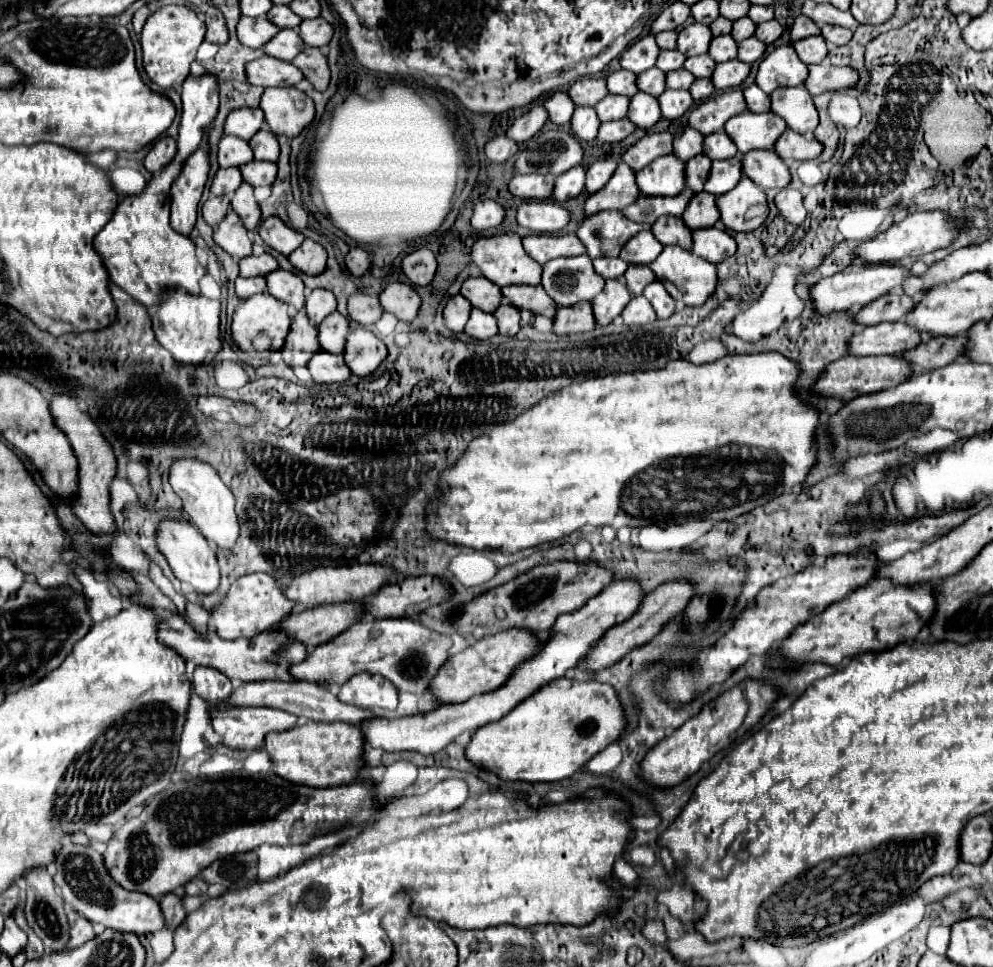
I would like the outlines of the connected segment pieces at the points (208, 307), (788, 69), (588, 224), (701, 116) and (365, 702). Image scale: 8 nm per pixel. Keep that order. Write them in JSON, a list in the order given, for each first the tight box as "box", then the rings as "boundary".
[{"box":[151,290,223,366],"boundary":[[[175,290],[173,294],[167,292],[165,300],[151,314],[157,342],[169,350],[179,364],[199,366],[205,362],[207,354],[219,354],[223,350],[223,342],[219,340],[219,300],[191,296],[185,290]]]},{"box":[757,46,807,94],"boundary":[[[779,46],[761,60],[757,70],[757,84],[771,94],[781,86],[801,86],[807,80],[807,64],[803,64],[793,46]]]},{"box":[577,210,651,258],"boundary":[[[603,210],[583,220],[581,228],[577,230],[577,236],[585,244],[591,258],[619,256],[621,248],[631,236],[649,228],[651,224],[627,220],[627,216],[623,216],[623,212],[619,210]]]},{"box":[689,90,747,134],"boundary":[[[725,90],[701,104],[697,104],[689,116],[689,126],[707,134],[723,130],[723,124],[731,118],[747,110],[747,102],[743,100],[741,90]]]},{"box":[337,674,399,712],"boundary":[[[355,674],[339,688],[337,698],[359,708],[381,708],[385,712],[395,712],[399,704],[399,690],[383,676]]]}]

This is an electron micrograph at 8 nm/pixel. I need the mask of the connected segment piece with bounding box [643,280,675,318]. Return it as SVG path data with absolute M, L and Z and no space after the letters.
M659 280L655 284L649 284L643 296L651 302L653 310L657 312L657 318L669 318L675 312L675 300L667 296L667 290L663 288L663 284L659 284Z

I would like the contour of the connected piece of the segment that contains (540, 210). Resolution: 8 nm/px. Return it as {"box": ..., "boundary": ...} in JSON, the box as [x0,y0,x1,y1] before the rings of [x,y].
{"box":[517,202,571,232],"boundary":[[[523,202],[517,208],[517,222],[523,228],[529,228],[531,232],[559,232],[563,230],[571,220],[571,214],[567,208],[563,208],[559,202]]]}

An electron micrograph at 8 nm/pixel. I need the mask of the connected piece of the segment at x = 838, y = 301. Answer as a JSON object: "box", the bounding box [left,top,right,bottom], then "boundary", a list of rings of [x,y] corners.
{"box":[811,264,911,314],"boundary":[[[875,264],[869,266],[863,272],[839,272],[831,278],[823,278],[819,280],[813,290],[811,290],[811,298],[815,302],[817,312],[821,314],[829,314],[829,312],[837,312],[837,310],[859,310],[865,304],[871,304],[871,300],[877,300],[879,296],[889,294],[895,288],[903,286],[903,280],[907,280],[907,276],[911,276],[909,268],[905,266],[897,266],[897,264]]]}

